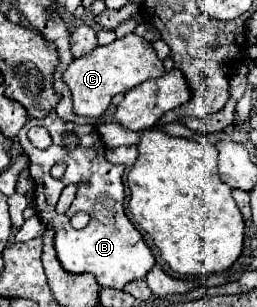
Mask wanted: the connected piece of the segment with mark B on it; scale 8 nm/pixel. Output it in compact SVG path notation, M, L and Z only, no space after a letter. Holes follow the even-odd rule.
M52 111L44 119L28 119L28 123L18 133L18 141L20 141L22 149L26 151L26 155L30 157L30 175L36 183L36 187L34 187L36 211L38 211L38 217L44 223L50 223L54 229L54 249L56 249L56 257L58 257L60 265L74 275L92 273L98 279L100 287L110 287L110 289L124 289L126 283L144 279L150 273L150 269L154 267L156 259L154 259L150 247L144 243L140 231L130 223L130 219L124 213L124 197L126 197L124 183L122 183L124 167L112 165L106 161L104 143L100 139L96 127L66 123ZM32 125L42 125L50 131L52 141L54 141L52 147L42 151L30 143L26 133ZM66 133L74 133L78 137L78 145L72 151L66 149L66 145L64 145ZM60 161L64 161L68 167L66 167L66 173L62 175L62 179L54 179L50 175L50 167ZM70 183L78 185L76 199L72 201L70 209L66 211L66 217L56 217L56 201L58 201L62 189ZM76 211L86 211L90 215L90 225L86 225L82 231L76 231L70 225L70 217Z

